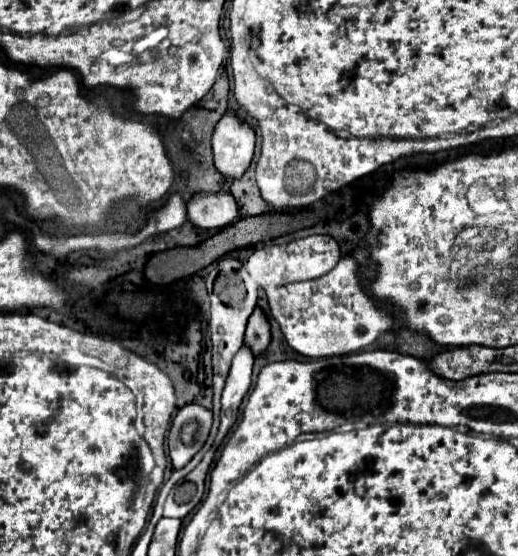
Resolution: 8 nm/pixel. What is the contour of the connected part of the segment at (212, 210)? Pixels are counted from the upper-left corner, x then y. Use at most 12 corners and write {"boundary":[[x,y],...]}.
{"boundary":[[199,193],[187,217],[199,229],[237,219],[231,193]]}

